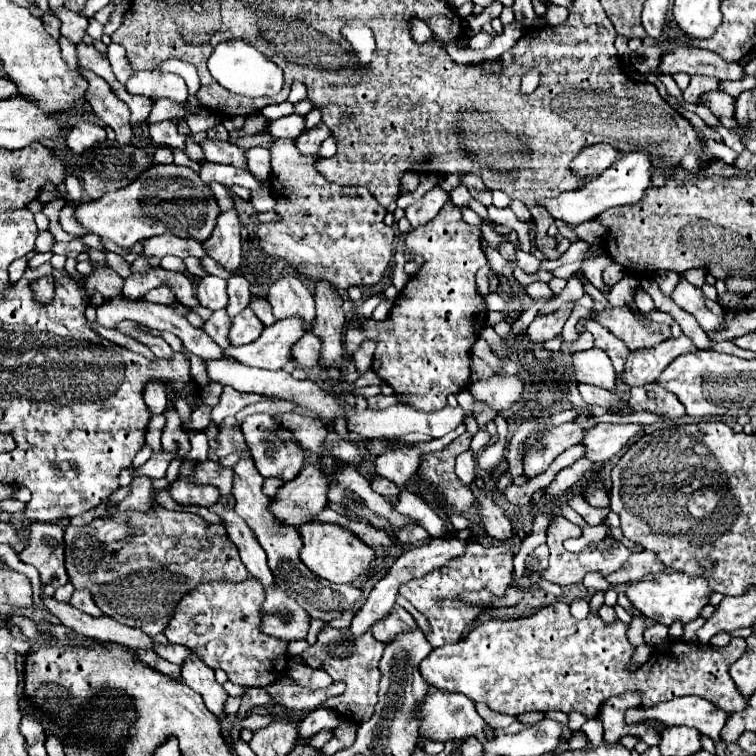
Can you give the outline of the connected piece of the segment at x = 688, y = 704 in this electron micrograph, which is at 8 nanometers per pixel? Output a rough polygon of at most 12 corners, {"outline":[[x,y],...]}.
{"outline":[[696,695],[628,709],[626,723],[694,727],[720,743],[728,711]]}

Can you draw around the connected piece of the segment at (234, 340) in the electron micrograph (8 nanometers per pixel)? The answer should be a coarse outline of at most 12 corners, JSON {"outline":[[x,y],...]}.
{"outline":[[244,309],[232,319],[230,343],[246,345],[264,331],[262,321]]}

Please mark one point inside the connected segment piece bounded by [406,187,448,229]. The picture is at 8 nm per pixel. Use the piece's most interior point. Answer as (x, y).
(419, 213)

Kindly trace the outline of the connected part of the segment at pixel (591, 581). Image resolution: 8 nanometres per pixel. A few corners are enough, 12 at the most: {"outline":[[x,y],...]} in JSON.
{"outline":[[596,571],[584,577],[584,585],[606,591],[606,579]]}

